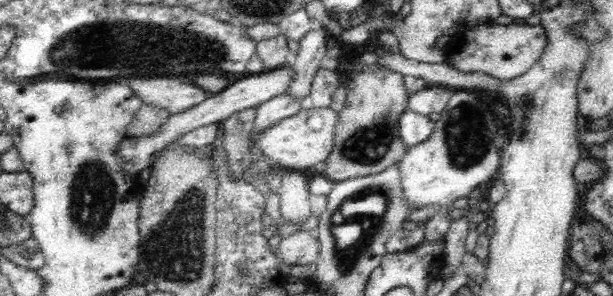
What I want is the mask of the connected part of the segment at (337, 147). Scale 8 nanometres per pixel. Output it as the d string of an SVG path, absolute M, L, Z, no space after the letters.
M377 60L365 63L353 75L356 75L355 86L346 91L347 100L335 125L334 146L322 171L325 177L335 182L379 174L399 163L408 149L399 131L399 123L410 99L403 82L404 75L380 66Z

